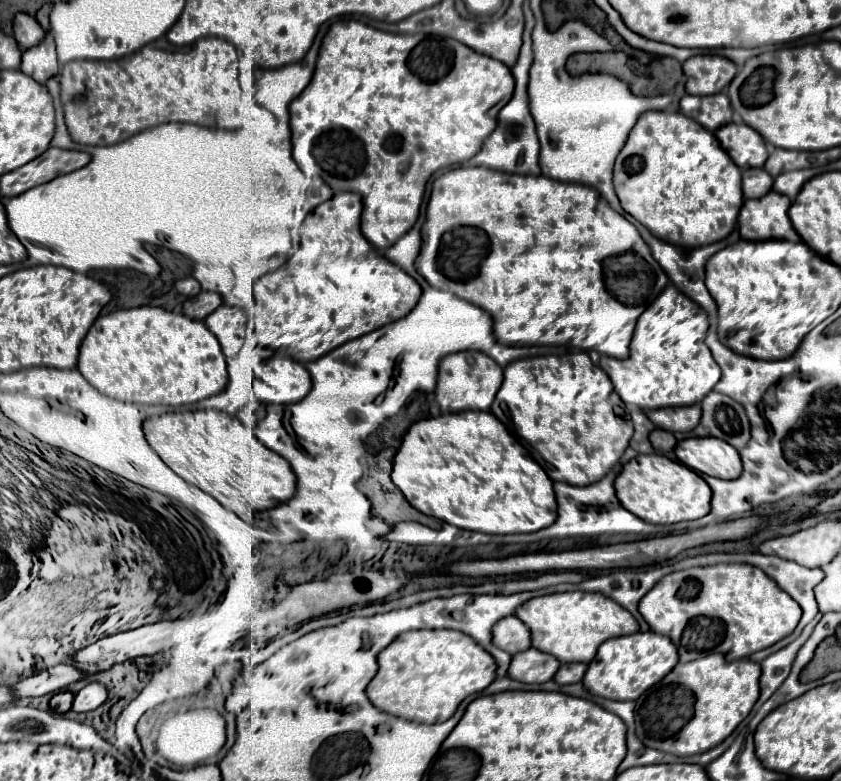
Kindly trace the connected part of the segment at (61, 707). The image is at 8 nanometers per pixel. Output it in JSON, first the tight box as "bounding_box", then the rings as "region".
{"bounding_box":[51,691,73,713],"region":[[[59,691],[51,697],[51,709],[55,713],[67,713],[71,709],[71,703],[73,703],[73,693],[71,691]]]}

